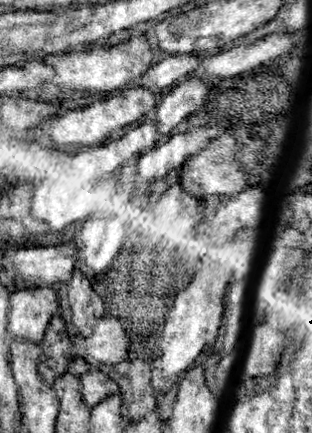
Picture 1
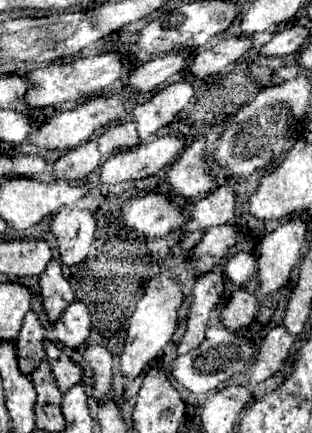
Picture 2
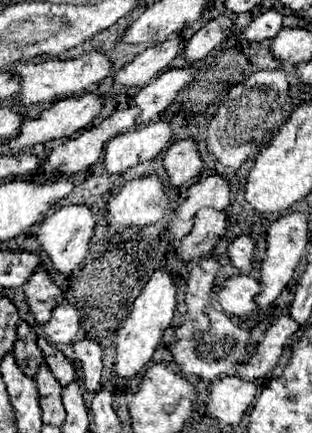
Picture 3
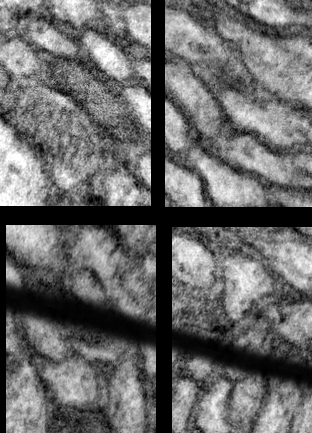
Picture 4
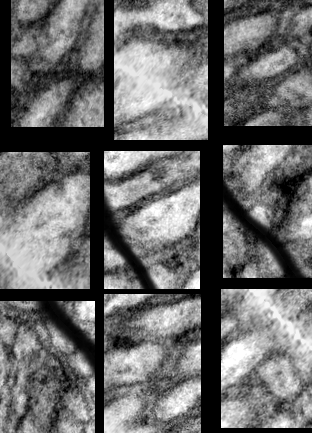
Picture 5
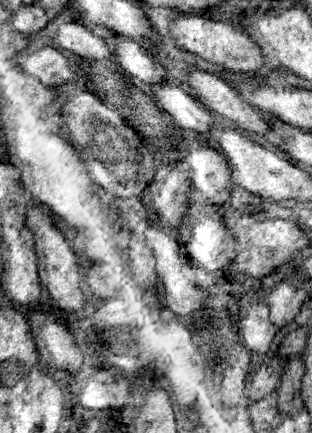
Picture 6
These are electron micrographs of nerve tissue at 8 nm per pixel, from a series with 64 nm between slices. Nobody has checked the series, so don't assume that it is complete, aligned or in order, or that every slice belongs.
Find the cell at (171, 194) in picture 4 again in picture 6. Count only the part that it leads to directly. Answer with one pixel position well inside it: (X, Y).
(212, 178)

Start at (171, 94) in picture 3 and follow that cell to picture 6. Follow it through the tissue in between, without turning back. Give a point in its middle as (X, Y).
(191, 114)

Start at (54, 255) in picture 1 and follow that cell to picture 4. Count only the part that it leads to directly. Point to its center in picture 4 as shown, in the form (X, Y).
(303, 321)

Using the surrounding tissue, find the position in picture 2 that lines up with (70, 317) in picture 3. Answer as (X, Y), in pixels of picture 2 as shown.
(72, 320)

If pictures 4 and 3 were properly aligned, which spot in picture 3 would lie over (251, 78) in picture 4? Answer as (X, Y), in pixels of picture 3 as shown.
(70, 51)

